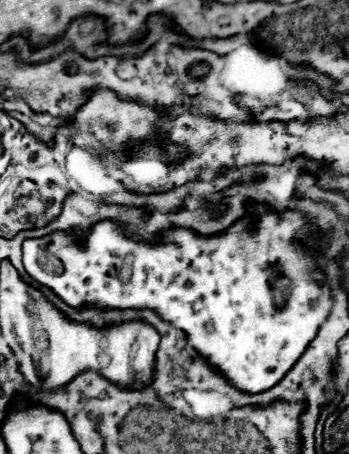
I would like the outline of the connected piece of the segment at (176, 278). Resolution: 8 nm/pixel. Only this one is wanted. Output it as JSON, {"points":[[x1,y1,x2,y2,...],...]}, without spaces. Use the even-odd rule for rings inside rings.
{"points":[[250,203,248,209,250,209,250,213,252,213,254,219,256,219,254,225,252,225,250,219,242,219,242,221,238,221,236,225,232,225,228,231,224,231,224,233,220,233,220,235,214,235,214,237,200,237,200,235,196,235,196,233,190,231,190,229,176,227,176,229,170,229,168,233,164,233,164,235,162,235,164,241,160,241,160,243,156,243,156,245,132,243,130,239,126,239,122,227,120,227,118,223,114,223,114,221,100,221,100,223,96,223,96,225,92,227,90,235,88,235,82,243,78,243,76,237,70,235,70,233,56,231,56,233,48,235,48,237,30,239,30,241,24,243,24,247,22,247,22,249,24,249,24,269,26,269,26,273,28,273,36,283,40,283,40,285,52,289,66,305,70,305,70,307,74,307,74,309,80,309,80,307,98,307,98,309,152,309,152,311,156,311,162,321,170,323,170,325,176,327,176,329,182,329,182,331,186,333,186,337,188,337,188,343,190,343,204,359,208,359,208,363,212,363,214,369,216,369,220,375,224,375,224,379,226,379,232,387,236,387,238,391,244,391,244,393,268,391,268,389,272,389,278,381,282,381,282,377,292,369,292,365,300,359,300,355,306,351,306,347,310,345,310,341,316,337,318,327,324,323,324,319,326,319,328,313,330,313,332,301,330,301,326,289,322,287,324,275,322,275,320,269,314,265,314,257,306,255,306,253,300,251,300,247,298,247,300,241,304,241,304,239,308,237,308,233,310,233,310,225,306,223,306,217,304,217,302,213,298,213,298,211,284,211,284,213,276,215,276,213,272,213,272,211,270,211,266,205,262,205,262,203],[128,255,132,257,132,275,130,275,130,281,128,281,128,283,122,283,122,281,120,281,120,269,122,269,124,259,126,259],[276,275,286,275,286,277,288,277,288,287,290,287,290,297,286,297,286,301,284,301,282,307,276,307,276,303,274,303,272,277,276,277]]}

